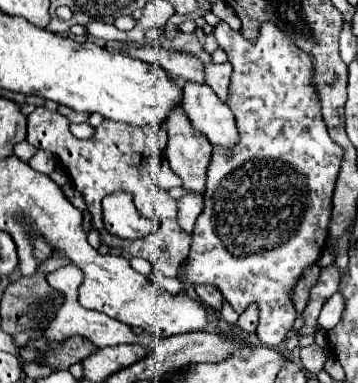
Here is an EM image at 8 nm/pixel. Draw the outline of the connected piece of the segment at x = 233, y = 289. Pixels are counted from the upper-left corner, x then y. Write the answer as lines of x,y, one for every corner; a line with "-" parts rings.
220,21
212,33
218,45
228,53
234,67
230,77
228,107
236,117
240,141
232,149
214,147
212,165
208,169
208,187
204,193
204,211
196,219
192,245
186,259
184,275
178,281
184,287
214,285
234,307
258,303
260,319
256,335
268,347
280,347
292,331
296,311
290,293
302,271
318,261
328,235
332,215
332,191
342,163
342,147
336,145
320,115
318,93
312,87
310,57
294,45
274,23
264,23
256,41
248,41
226,21

